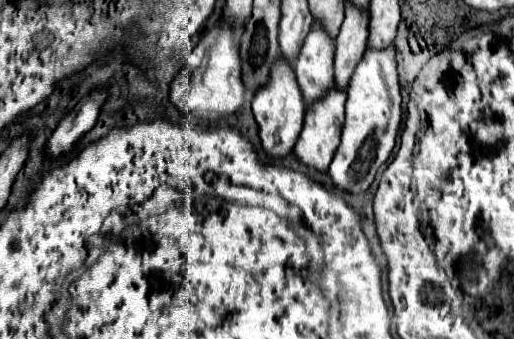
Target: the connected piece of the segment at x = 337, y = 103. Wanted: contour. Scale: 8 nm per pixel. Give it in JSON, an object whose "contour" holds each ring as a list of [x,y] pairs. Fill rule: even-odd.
{"contour":[[[333,88],[325,98],[321,98],[319,102],[315,102],[311,106],[311,110],[305,114],[305,124],[303,124],[303,132],[293,148],[293,154],[297,156],[297,160],[307,166],[313,168],[317,172],[327,172],[331,158],[335,156],[335,150],[341,142],[341,128],[343,128],[343,110],[345,110],[345,100],[347,94],[339,92],[337,88]]]}

